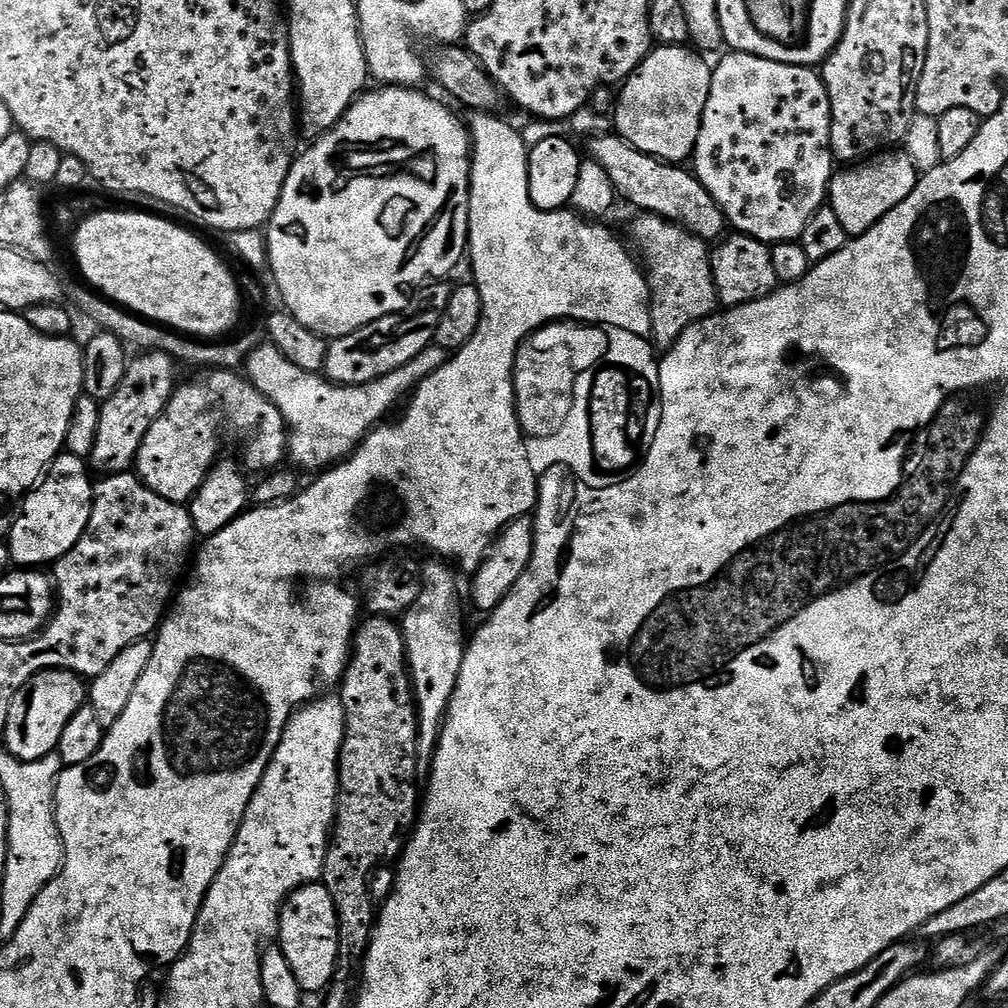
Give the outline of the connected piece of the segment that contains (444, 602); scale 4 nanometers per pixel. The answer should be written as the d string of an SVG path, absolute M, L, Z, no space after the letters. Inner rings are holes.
M425 563L423 565L420 596L414 602L414 606L402 616L404 645L408 655L408 672L412 675L412 689L416 695L416 713L420 723L418 746L420 747L420 759L424 762L431 761L432 756L436 753L436 746L440 743L440 732L444 729L444 715L448 712L454 688L458 686L458 674L462 670L466 651L464 608L460 605L460 592L456 589L456 576L448 569L451 567L447 563L439 563L428 565Z

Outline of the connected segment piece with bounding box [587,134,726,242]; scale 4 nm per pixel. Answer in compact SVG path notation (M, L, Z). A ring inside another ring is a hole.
M619 134L611 135L594 137L588 144L587 155L598 162L606 174L610 174L610 182L614 182L616 195L621 201L629 200L634 207L640 208L636 210L641 213L660 216L671 224L678 224L705 242L719 241L725 235L724 212L697 176L689 169L687 172L684 166L669 164L667 160L639 152Z

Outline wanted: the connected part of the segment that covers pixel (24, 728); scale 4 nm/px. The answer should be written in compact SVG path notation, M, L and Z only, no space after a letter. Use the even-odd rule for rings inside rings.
M51 668L45 672L34 674L14 694L14 702L10 702L10 714L6 718L6 726L2 729L3 747L14 758L19 760L41 760L58 746L58 738L62 738L62 730L78 710L85 707L88 700L88 688L85 677L76 676L61 668Z

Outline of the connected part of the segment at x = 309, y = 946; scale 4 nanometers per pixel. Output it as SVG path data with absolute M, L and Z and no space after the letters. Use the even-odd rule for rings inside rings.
M324 883L303 884L289 894L280 907L278 943L301 990L306 994L323 993L334 978L338 962L338 914Z

